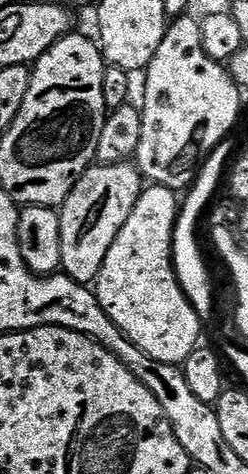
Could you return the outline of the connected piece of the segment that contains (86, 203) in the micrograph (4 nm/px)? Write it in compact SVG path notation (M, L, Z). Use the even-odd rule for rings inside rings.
M127 162L92 165L77 178L72 191L58 211L60 220L60 266L63 274L75 283L91 284L118 229L126 221L130 209L142 190L142 177Z

